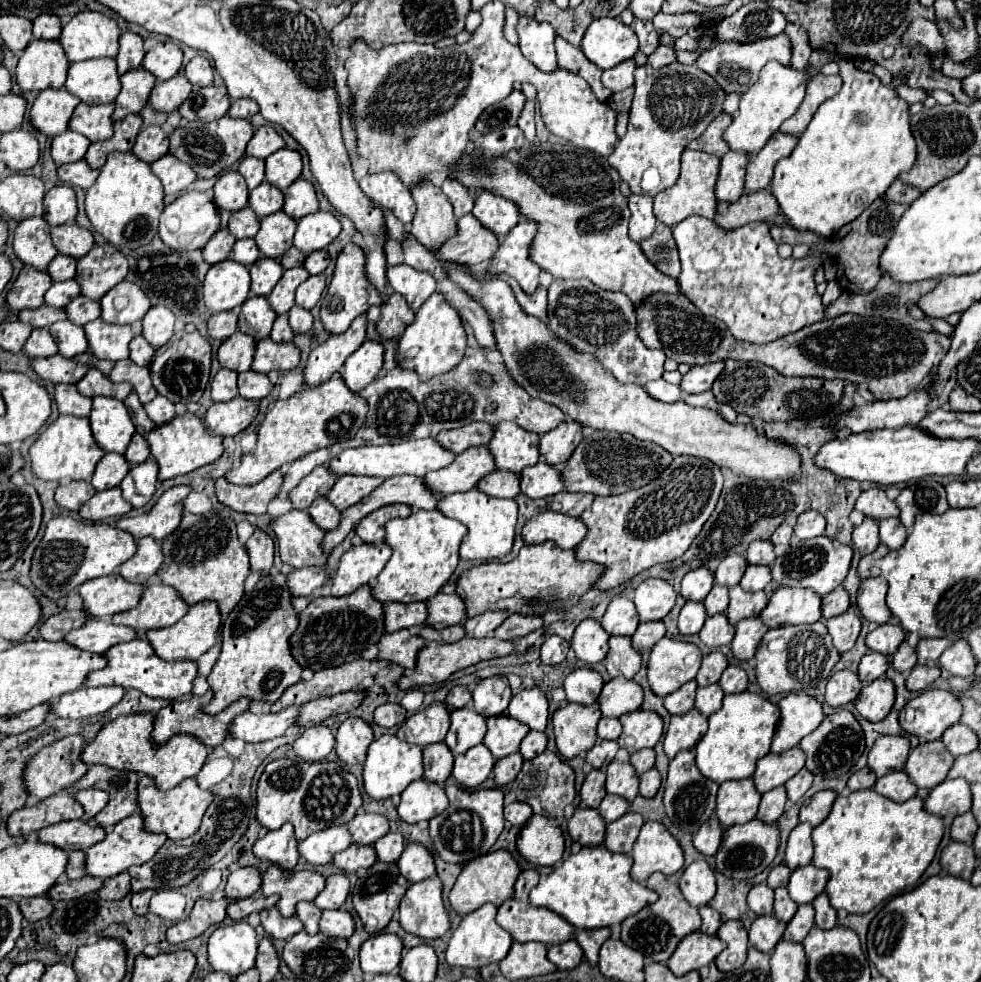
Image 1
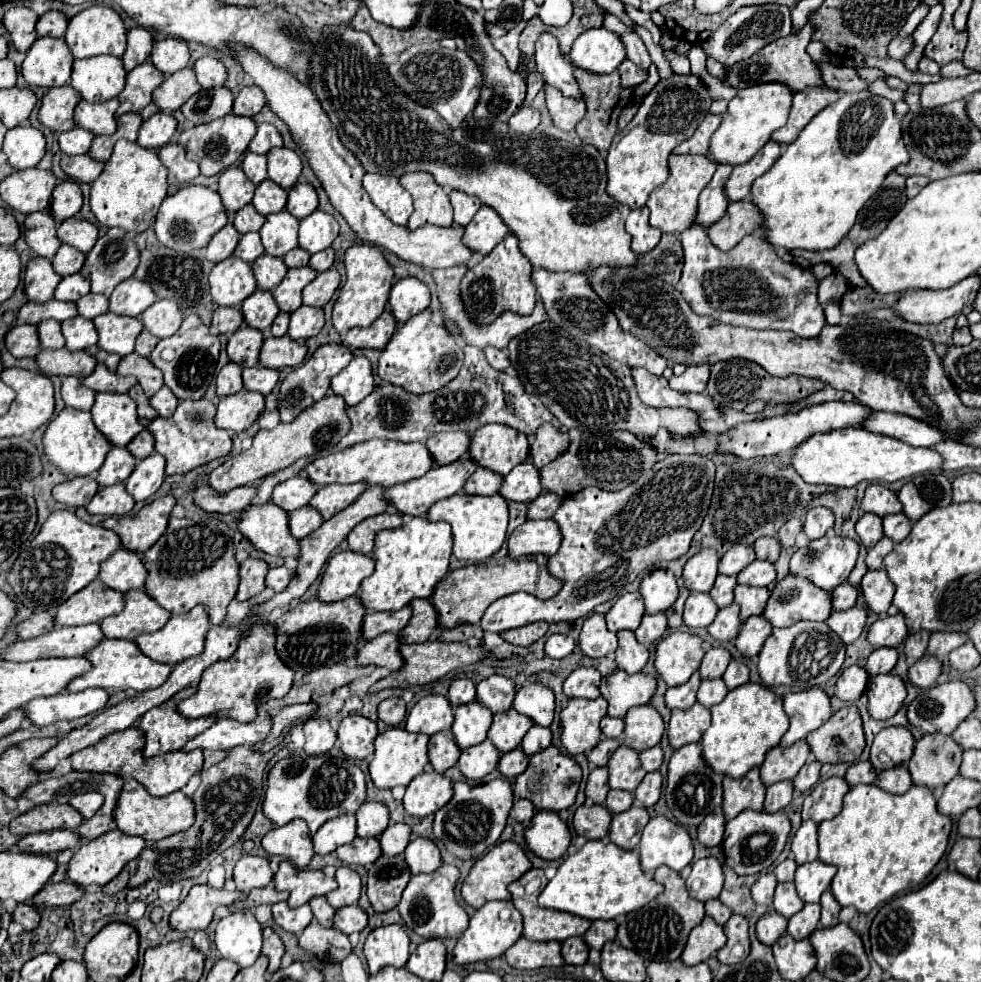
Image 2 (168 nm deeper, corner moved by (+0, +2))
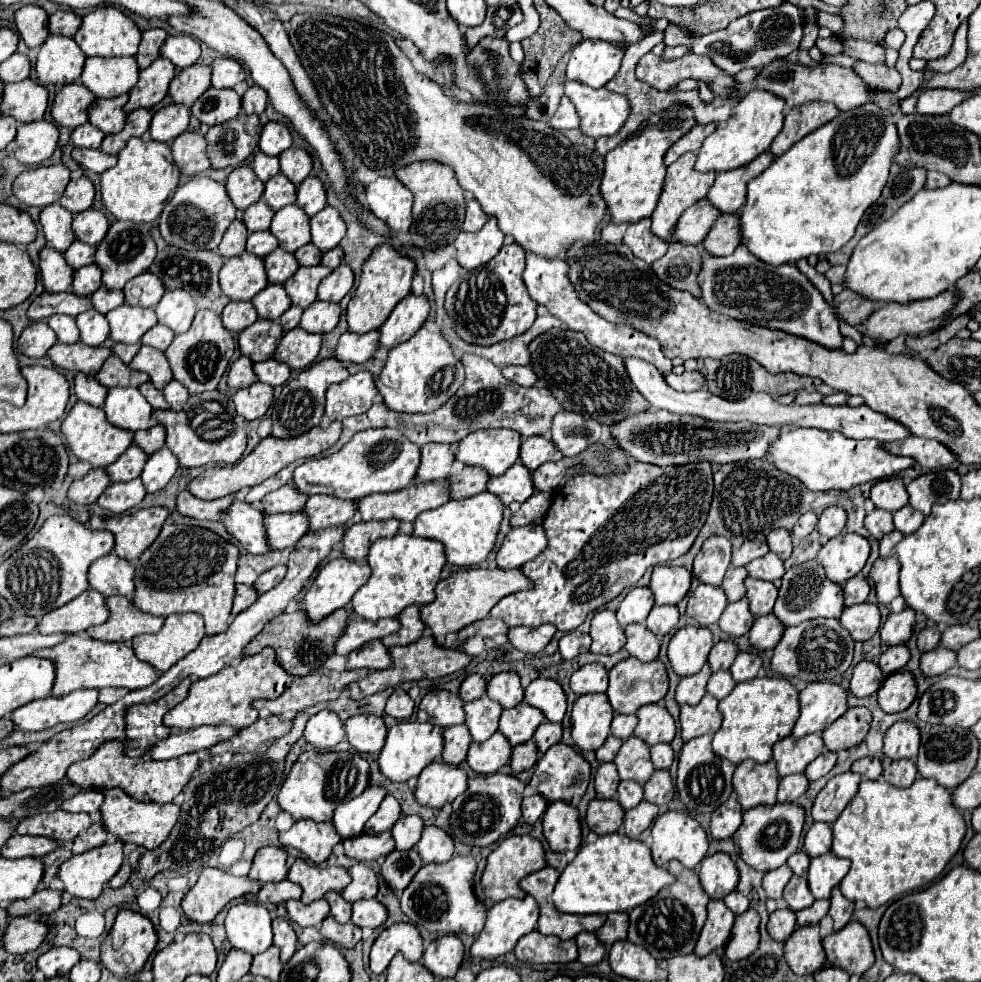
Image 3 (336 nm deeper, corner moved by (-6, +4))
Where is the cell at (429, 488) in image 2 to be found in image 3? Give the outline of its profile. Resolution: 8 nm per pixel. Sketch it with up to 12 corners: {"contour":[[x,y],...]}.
{"contour":[[449,482],[365,496],[361,520],[415,520],[449,502]]}

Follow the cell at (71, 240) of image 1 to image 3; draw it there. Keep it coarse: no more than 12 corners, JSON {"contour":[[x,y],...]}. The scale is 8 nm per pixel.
{"contour":[[99,210],[73,218],[75,238],[97,246],[109,222]]}

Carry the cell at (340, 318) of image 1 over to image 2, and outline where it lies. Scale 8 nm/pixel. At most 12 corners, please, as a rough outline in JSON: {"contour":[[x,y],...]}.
{"contour":[[351,246],[333,308],[339,334],[375,322],[393,266],[377,246]]}

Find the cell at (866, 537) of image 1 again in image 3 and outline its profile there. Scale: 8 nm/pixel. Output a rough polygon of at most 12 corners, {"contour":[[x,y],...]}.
{"contour":[[873,510],[865,518],[865,528],[881,540],[893,530],[889,512]]}

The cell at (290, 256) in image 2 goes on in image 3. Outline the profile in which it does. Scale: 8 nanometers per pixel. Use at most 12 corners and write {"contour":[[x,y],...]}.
{"contour":[[313,244],[295,252],[301,266],[317,266],[321,252]]}

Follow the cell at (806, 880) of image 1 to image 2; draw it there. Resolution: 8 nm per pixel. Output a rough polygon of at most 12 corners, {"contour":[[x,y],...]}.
{"contour":[[801,864],[795,886],[803,902],[819,902],[837,866]]}

